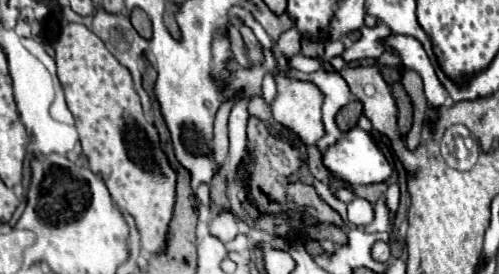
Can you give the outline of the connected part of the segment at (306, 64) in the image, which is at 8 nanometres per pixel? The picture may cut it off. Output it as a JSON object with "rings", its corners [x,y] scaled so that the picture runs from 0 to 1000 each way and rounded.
{"rings":[[[599,197],[599,204],[583,212],[583,241],[599,263],[631,263],[639,248],[639,219],[627,219],[627,212],[615,212],[615,204]]]}

